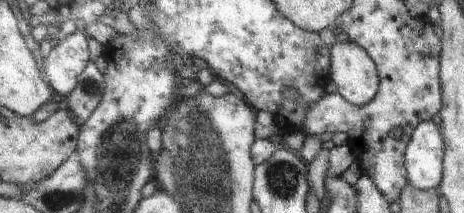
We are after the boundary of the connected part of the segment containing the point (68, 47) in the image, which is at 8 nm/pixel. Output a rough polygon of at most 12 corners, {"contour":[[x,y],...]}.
{"contour":[[87,34],[59,36],[44,74],[60,99],[88,64]]}

